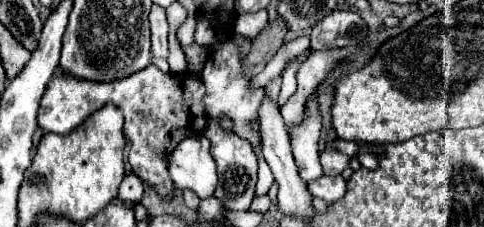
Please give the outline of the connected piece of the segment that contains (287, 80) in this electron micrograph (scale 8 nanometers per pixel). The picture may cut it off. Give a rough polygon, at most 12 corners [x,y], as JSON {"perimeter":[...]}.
{"perimeter":[[300,62],[288,64],[282,76],[278,106],[296,92],[296,70]]}

